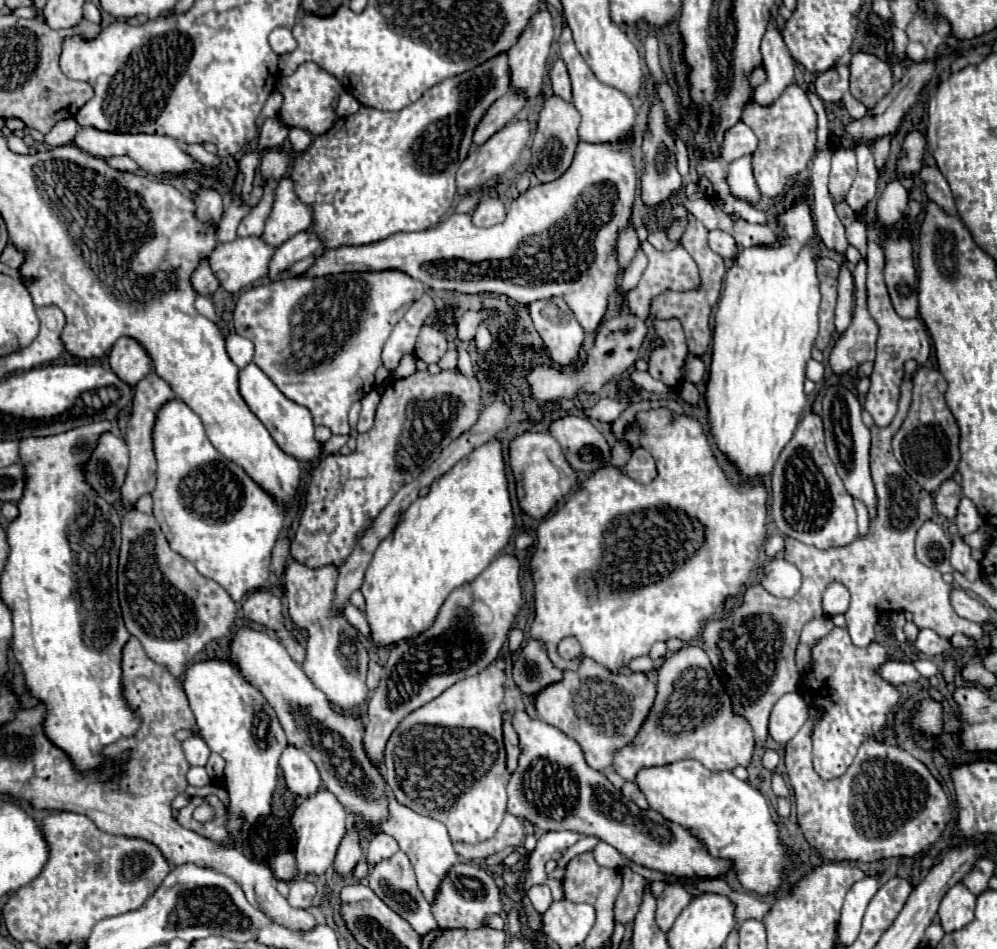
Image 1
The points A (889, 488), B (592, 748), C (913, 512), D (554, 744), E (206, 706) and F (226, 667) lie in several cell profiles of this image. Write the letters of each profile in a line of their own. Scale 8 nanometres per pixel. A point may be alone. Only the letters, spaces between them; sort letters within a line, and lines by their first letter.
A C
B
D
E F

